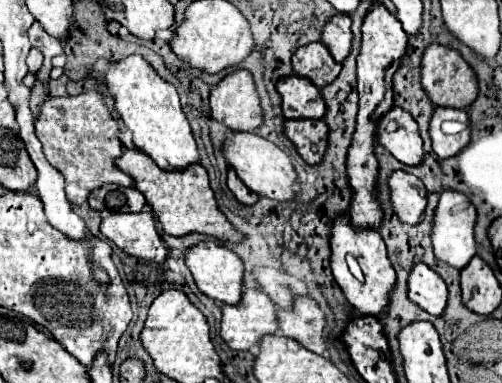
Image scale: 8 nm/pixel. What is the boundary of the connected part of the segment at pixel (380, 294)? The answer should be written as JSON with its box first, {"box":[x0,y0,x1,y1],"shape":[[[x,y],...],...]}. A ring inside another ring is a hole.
{"box":[330,216,396,316],"shape":[[[342,216],[342,218],[334,218],[330,248],[332,248],[330,262],[332,262],[334,278],[336,278],[338,286],[342,288],[344,296],[348,298],[350,306],[362,316],[384,316],[390,306],[390,294],[396,284],[396,272],[386,256],[386,244],[384,244],[382,236],[376,230],[354,230],[354,228],[350,228],[350,218]],[[348,254],[354,254],[358,258],[358,264],[364,272],[364,284],[360,284],[350,274],[348,264],[346,264]]]}

